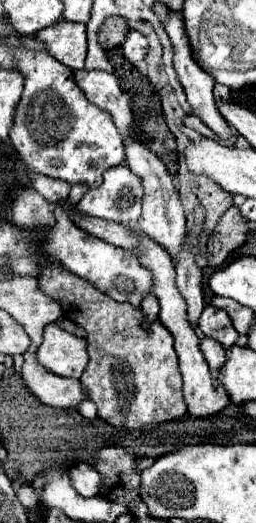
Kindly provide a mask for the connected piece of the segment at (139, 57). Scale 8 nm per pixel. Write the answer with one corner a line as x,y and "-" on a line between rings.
129,31
127,39
123,41
123,53
125,53
125,57
127,57
131,63
139,63
139,61
143,61
143,59
147,57
147,53
149,53
149,43
147,43
147,39
145,39
141,33

